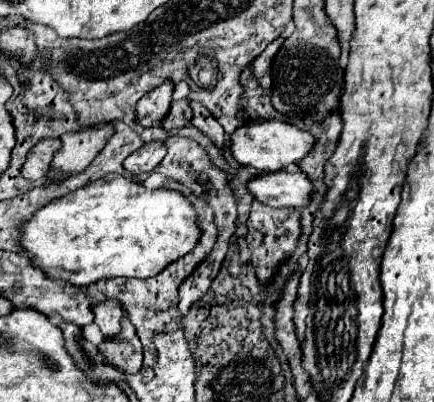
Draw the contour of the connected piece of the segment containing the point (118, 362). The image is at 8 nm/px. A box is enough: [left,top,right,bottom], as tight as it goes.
[99,316,143,374]

